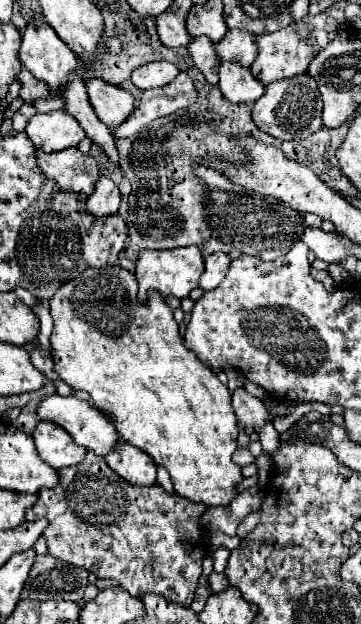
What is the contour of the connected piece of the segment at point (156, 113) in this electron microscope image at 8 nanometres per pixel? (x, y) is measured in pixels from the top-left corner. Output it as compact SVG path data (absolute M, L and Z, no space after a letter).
M181 71L177 75L177 81L171 81L165 87L143 91L141 101L133 115L121 125L121 133L115 133L117 137L131 137L137 133L137 129L145 127L153 119L171 115L179 109L187 109L197 101L197 89L193 85L193 79Z

